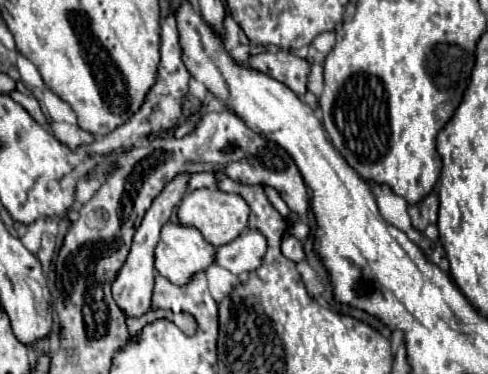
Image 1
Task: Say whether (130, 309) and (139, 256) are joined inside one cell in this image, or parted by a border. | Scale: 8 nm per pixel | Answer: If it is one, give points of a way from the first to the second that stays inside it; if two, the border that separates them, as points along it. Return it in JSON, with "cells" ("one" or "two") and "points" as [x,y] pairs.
{"cells":"one","points":[[145,267]]}

